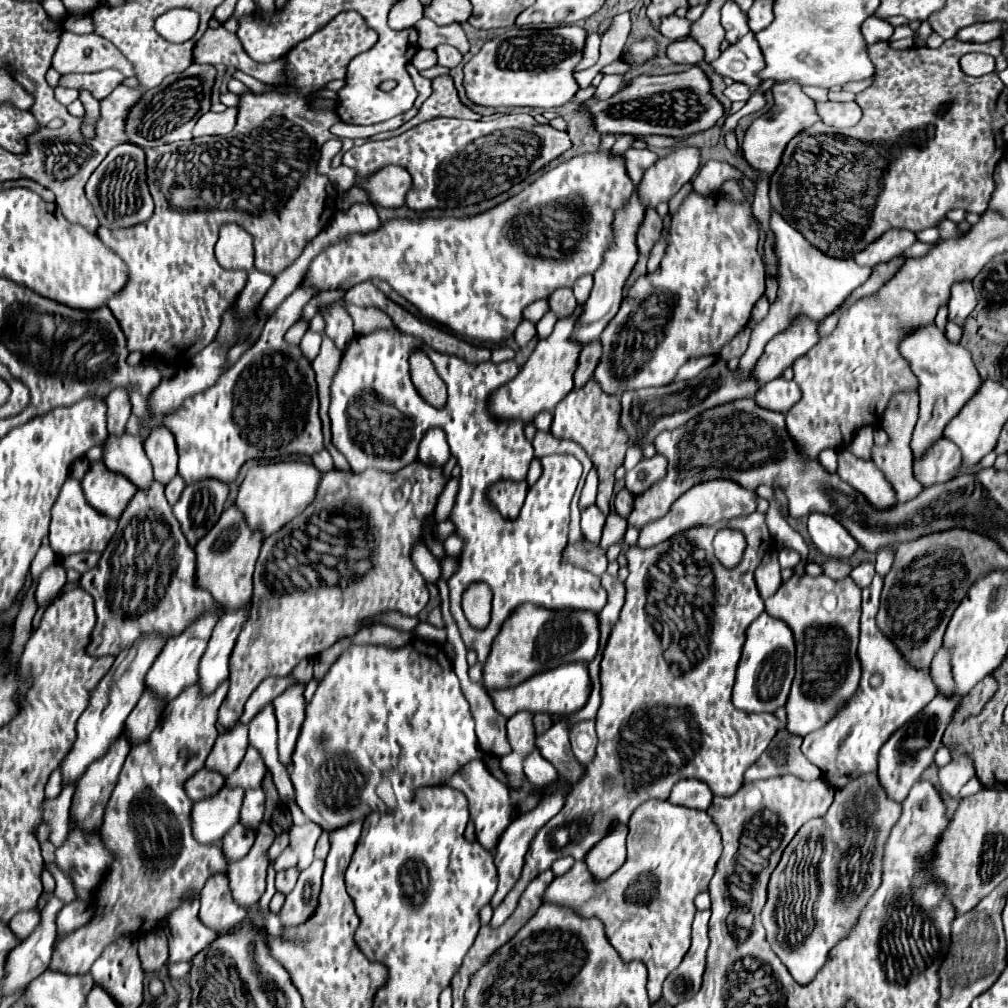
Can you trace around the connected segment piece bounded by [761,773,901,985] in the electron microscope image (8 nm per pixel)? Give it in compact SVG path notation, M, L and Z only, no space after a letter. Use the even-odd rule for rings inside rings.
M877 773L861 775L835 793L835 801L825 817L805 823L785 847L769 879L761 923L771 949L799 985L809 983L823 969L831 949L851 933L869 899L881 885L885 843L899 817L901 805L887 799L877 781ZM847 855L851 855L849 863L857 863L865 877L859 893L841 897L839 865Z

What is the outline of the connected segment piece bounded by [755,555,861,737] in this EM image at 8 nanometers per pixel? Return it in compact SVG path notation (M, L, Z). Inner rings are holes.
M773 555L765 557L763 565L757 567L755 581L759 595L769 597L765 601L765 611L777 619L783 619L795 635L797 673L785 705L787 731L805 737L807 733L825 727L833 719L833 715L841 711L841 705L847 705L847 701L859 687L861 663L857 657L857 645L861 589L853 583L851 577L833 581L827 575L793 575L789 581L781 585L779 565Z

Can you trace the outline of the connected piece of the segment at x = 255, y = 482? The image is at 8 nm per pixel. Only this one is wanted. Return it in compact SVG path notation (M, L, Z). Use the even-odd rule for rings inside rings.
M281 461L271 465L253 465L243 483L239 485L239 495L235 499L237 509L243 513L251 531L259 531L263 537L273 535L281 525L297 517L315 497L319 481L319 471L311 463L303 461Z

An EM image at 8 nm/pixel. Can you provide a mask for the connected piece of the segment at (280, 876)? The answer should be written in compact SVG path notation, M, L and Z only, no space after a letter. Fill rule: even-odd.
M291 867L291 869L285 869L285 871L279 871L277 873L277 891L281 891L281 893L289 893L289 891L293 891L293 887L295 887L295 883L297 883L297 879L299 879L299 869L297 867Z

